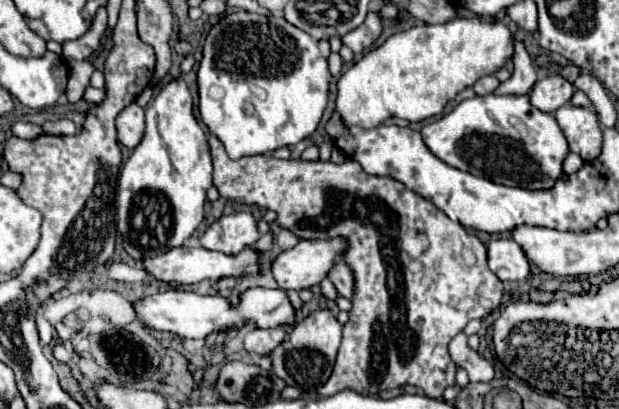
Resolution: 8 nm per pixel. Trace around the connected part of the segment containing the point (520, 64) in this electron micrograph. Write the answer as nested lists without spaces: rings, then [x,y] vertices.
[[[514,41],[512,63],[514,63],[512,77],[508,81],[500,83],[494,93],[500,93],[500,95],[526,95],[532,89],[532,85],[538,81],[538,73],[532,65],[532,57],[528,55],[526,45],[522,41]]]

